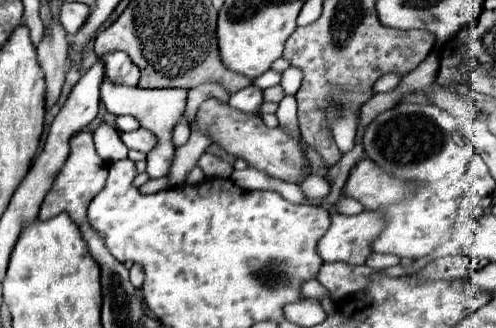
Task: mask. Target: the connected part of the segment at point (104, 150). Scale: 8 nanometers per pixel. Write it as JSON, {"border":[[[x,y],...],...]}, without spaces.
{"border":[[[106,122],[100,124],[94,130],[94,144],[96,144],[96,152],[106,160],[106,164],[112,164],[120,158],[128,156],[128,148],[122,144],[120,138],[106,138],[106,136],[120,136],[118,130],[114,126],[108,126]]]}

